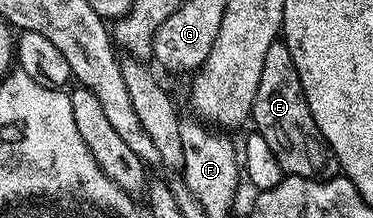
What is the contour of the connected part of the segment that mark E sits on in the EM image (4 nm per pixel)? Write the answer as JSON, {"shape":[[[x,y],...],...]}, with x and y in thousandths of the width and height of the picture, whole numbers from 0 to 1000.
{"shape":[[[740,183],[708,257],[708,330],[697,349],[697,404],[686,404],[676,578],[692,592],[705,661],[724,683],[721,720],[751,752],[759,803],[847,821],[909,812],[901,716],[885,693],[858,587],[847,587],[847,550],[836,550],[783,239],[772,239],[753,183]]]}

